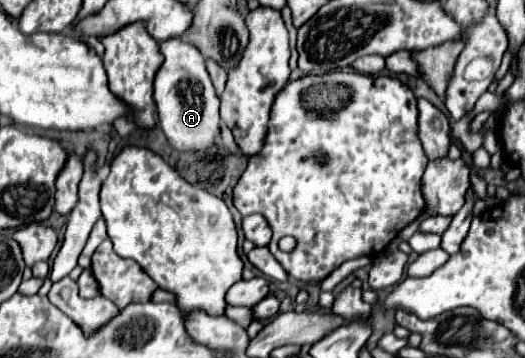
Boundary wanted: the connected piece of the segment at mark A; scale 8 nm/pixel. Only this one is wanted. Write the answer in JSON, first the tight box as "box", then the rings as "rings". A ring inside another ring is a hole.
{"box":[154,38,222,152],"rings":[[[180,38],[160,42],[160,54],[164,56],[164,62],[154,80],[154,102],[160,116],[160,126],[176,150],[206,152],[220,132],[222,122],[218,114],[220,100],[216,98],[214,86],[206,72],[206,60],[198,48]]]}

